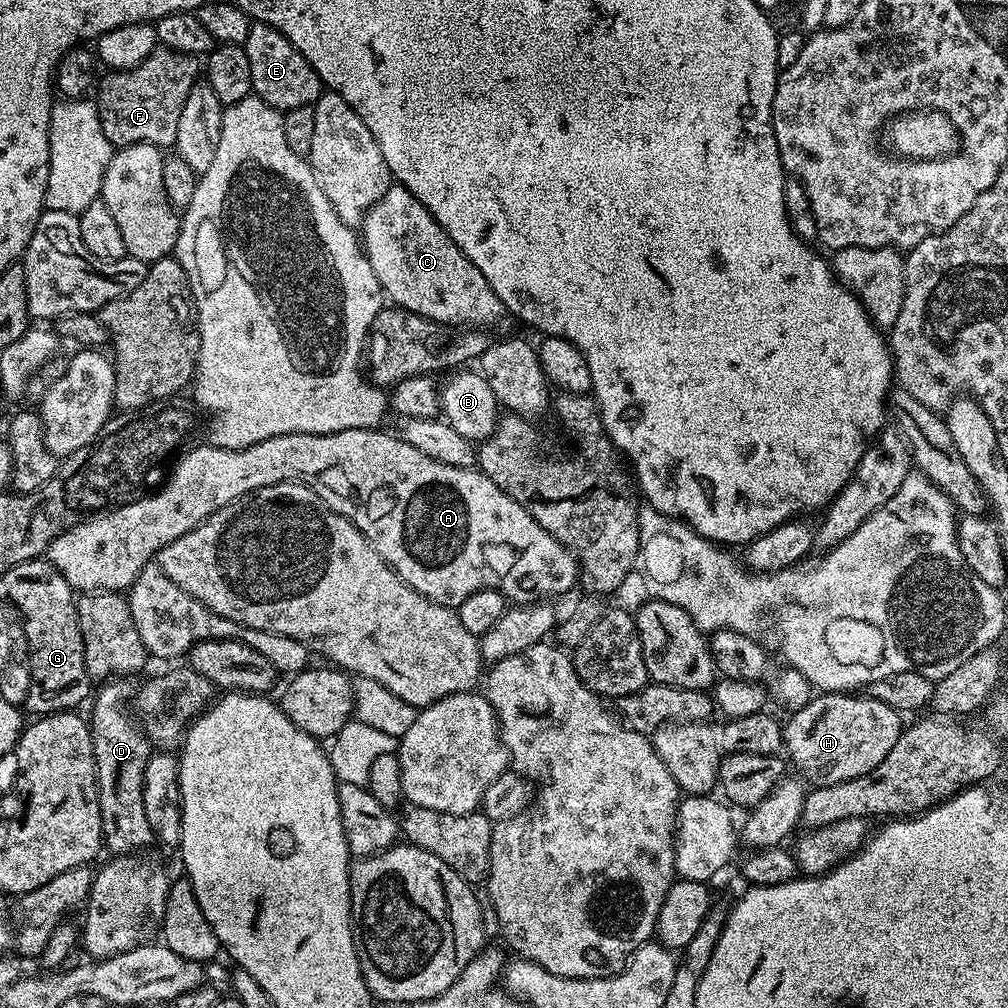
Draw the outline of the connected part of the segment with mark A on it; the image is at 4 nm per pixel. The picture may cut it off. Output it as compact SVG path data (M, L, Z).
M351 428L334 434L295 432L294 434L266 438L262 442L258 442L254 446L246 446L242 450L217 448L211 442L200 445L197 443L195 446L189 447L173 464L171 472L168 473L164 483L159 488L140 500L129 504L120 504L117 508L101 510L89 516L81 524L65 528L62 534L58 534L58 538L54 538L54 542L50 542L46 558L56 567L58 574L62 574L62 578L66 578L66 582L77 594L85 592L123 593L131 588L135 580L139 578L140 571L146 565L153 563L157 554L166 546L170 546L170 542L174 542L174 538L182 538L182 534L194 530L194 526L198 526L203 520L210 518L210 514L214 514L214 510L222 510L222 506L234 502L234 498L242 498L242 494L246 494L250 490L258 490L262 486L274 486L278 482L294 482L295 484L304 484L310 490L314 490L314 494L318 494L318 498L322 498L326 507L342 514L342 518L346 518L354 526L358 526L360 533L370 542L370 546L374 546L374 550L378 550L380 557L396 571L398 578L402 578L402 582L406 582L411 588L418 590L418 594L422 594L427 600L433 600L435 604L458 606L466 598L470 598L470 594L478 594L478 590L498 590L504 596L505 601L519 606L544 602L552 598L548 596L560 596L563 592L570 591L572 587L577 587L578 565L572 557L572 552L566 550L566 546L562 542L558 542L558 538L546 534L546 530L542 530L542 526L538 526L538 522L534 522L534 518L525 508L518 506L518 502L514 502L514 498L510 498L510 494L506 494L498 486L494 486L494 482L490 482L490 478L486 478L483 472L475 467L459 468L458 466L446 466L446 462L434 462L434 458L426 458L426 454L422 454L422 450L414 450L414 446L410 446L406 441L400 439L399 435L392 433L391 436L390 433L384 431L380 428Z

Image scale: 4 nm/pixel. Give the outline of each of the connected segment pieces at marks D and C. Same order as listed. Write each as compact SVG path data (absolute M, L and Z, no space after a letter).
M113 678L101 683L100 688L95 689L96 705L90 715L90 727L92 729L92 745L94 746L94 762L96 763L96 785L98 786L98 798L100 799L100 813L102 814L102 834L104 835L103 847L112 854L136 854L147 849L148 843L153 843L154 837L150 830L150 822L146 819L146 810L142 803L142 782L146 762L150 755L148 737L144 735L144 729L123 708L123 704L133 699L134 684L128 678Z
M393 182L374 202L362 225L362 247L370 266L383 288L385 297L395 307L405 308L439 324L491 329L491 324L506 316L502 298L490 290L490 282L482 278L482 270L458 250L458 246L442 230L442 226L406 190Z

